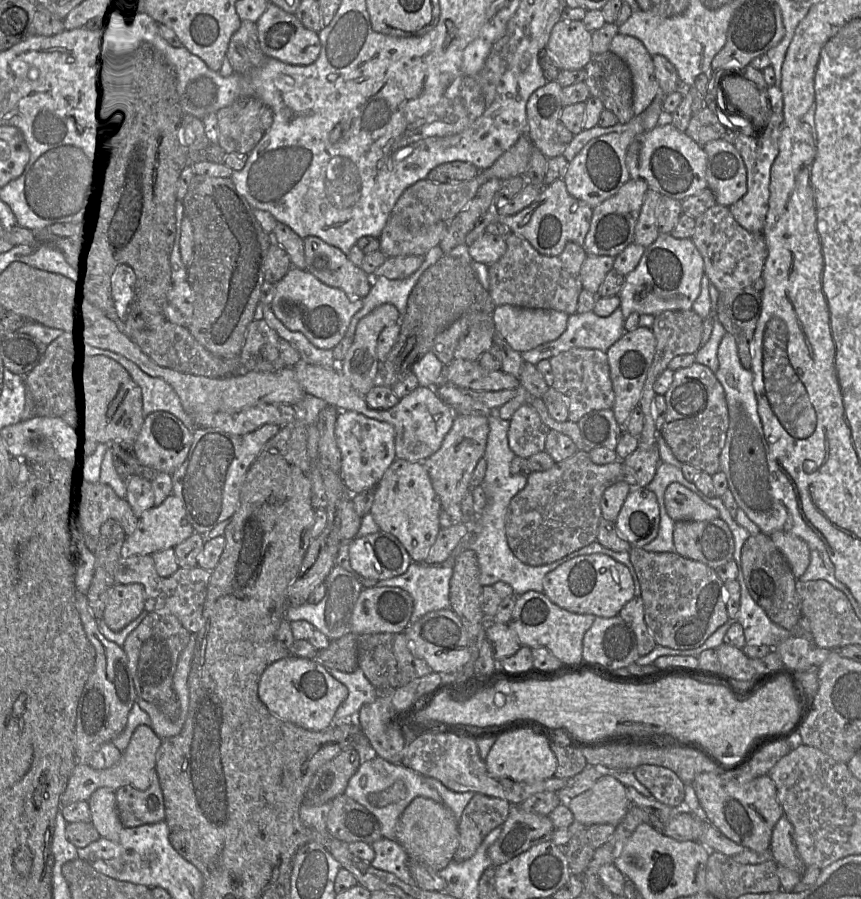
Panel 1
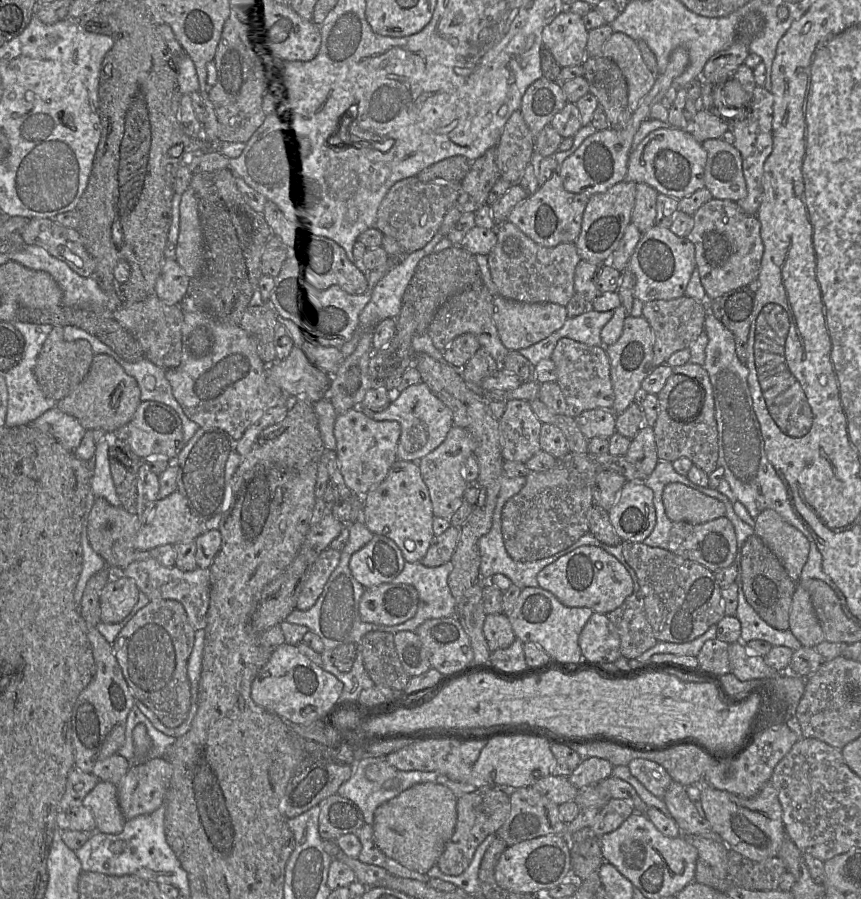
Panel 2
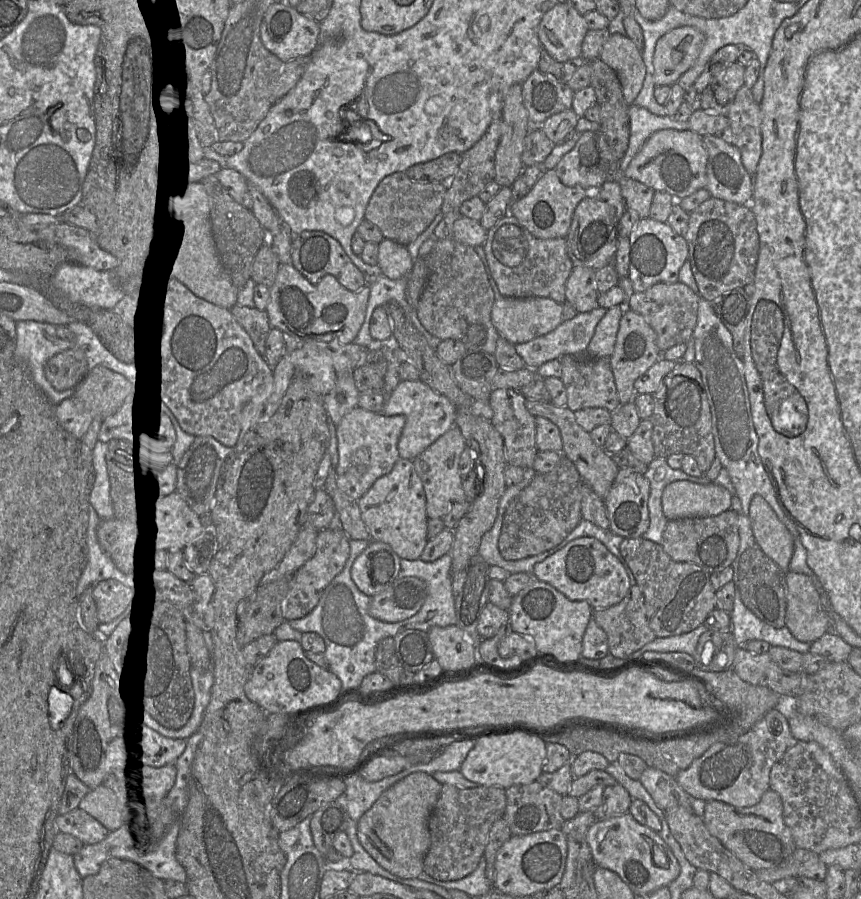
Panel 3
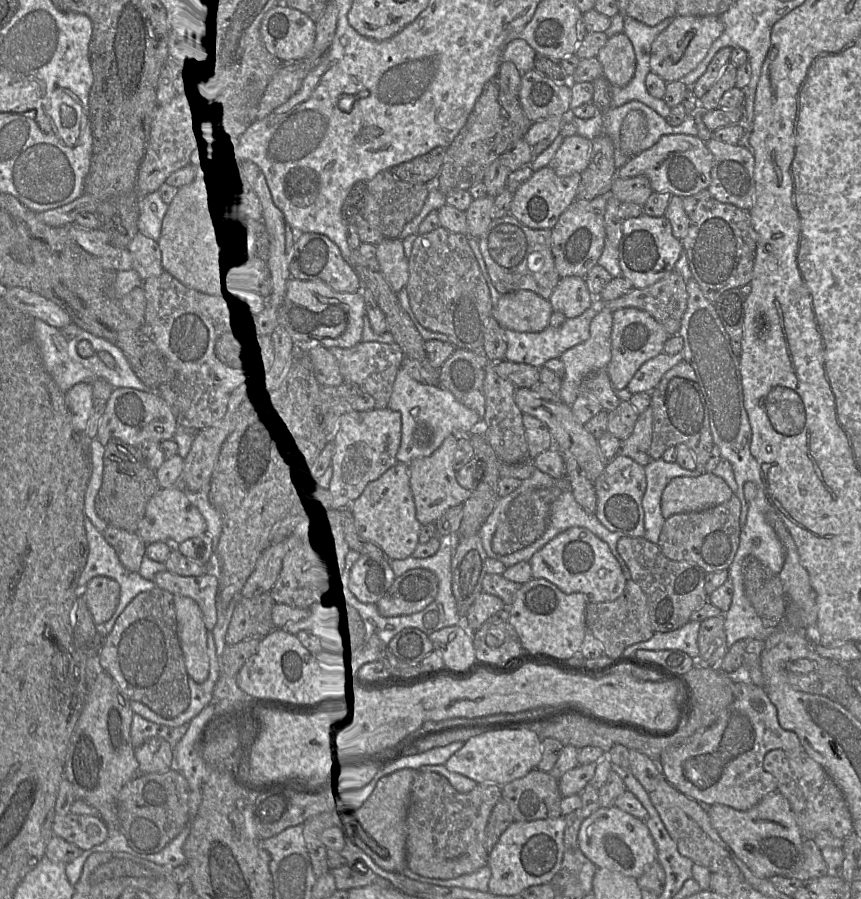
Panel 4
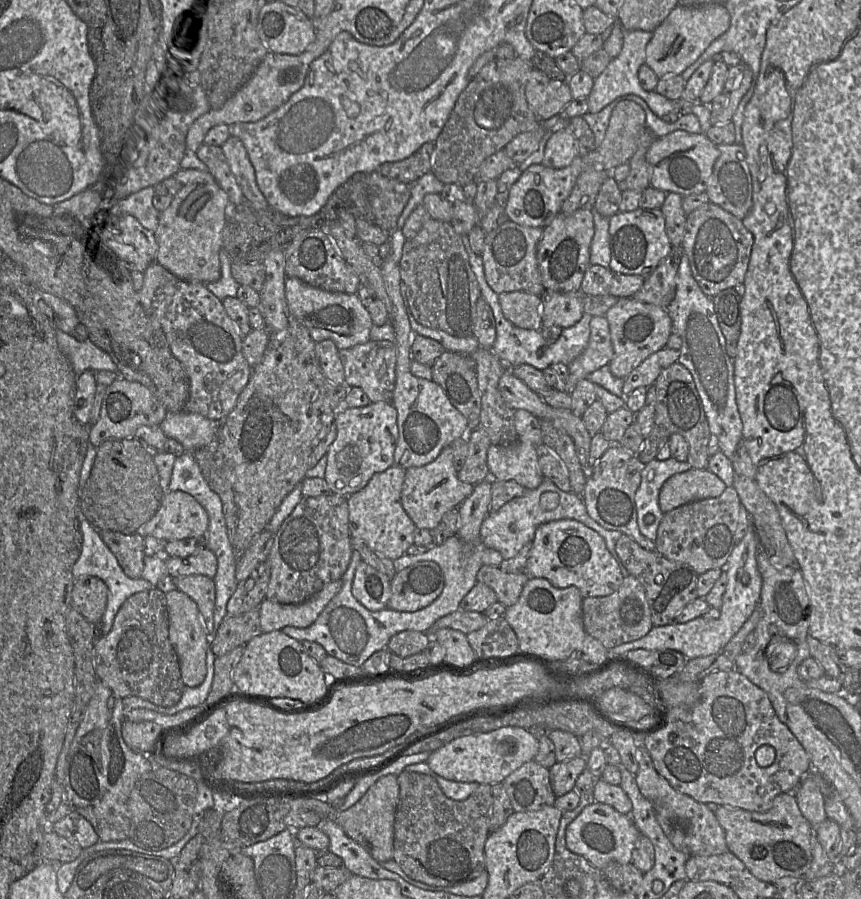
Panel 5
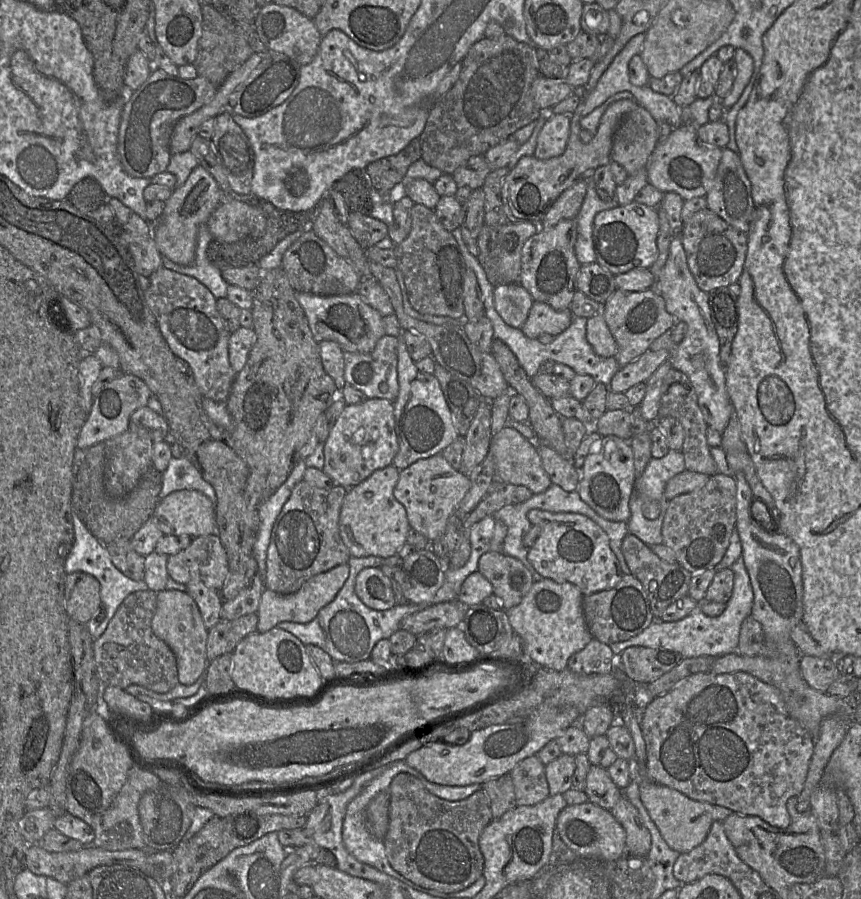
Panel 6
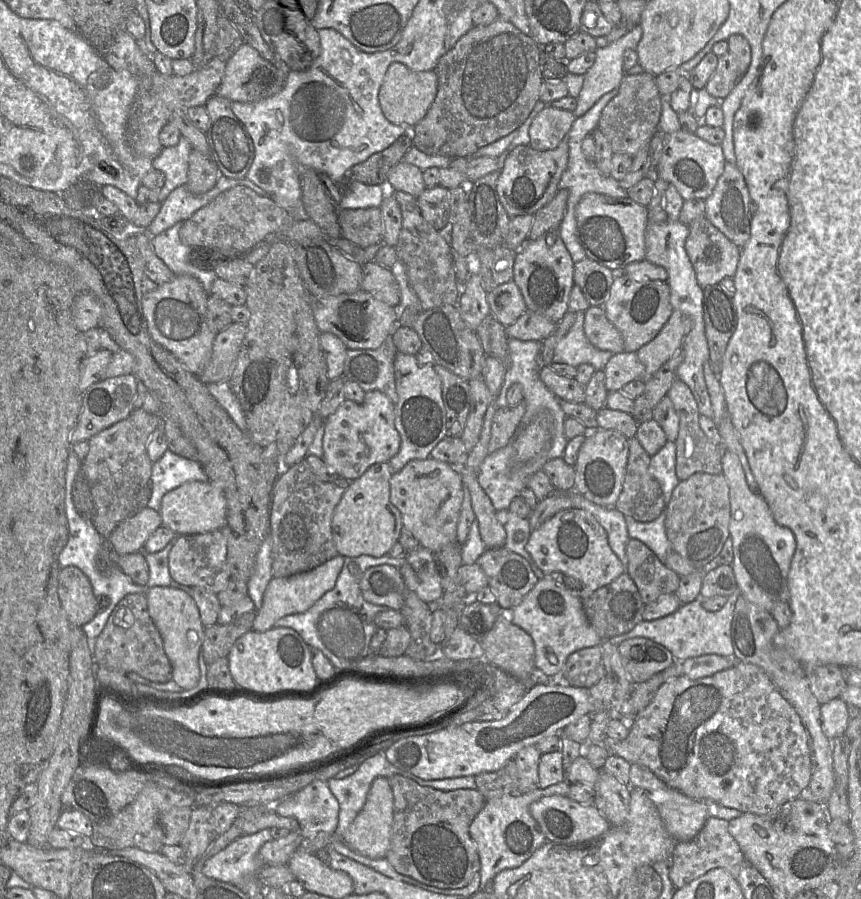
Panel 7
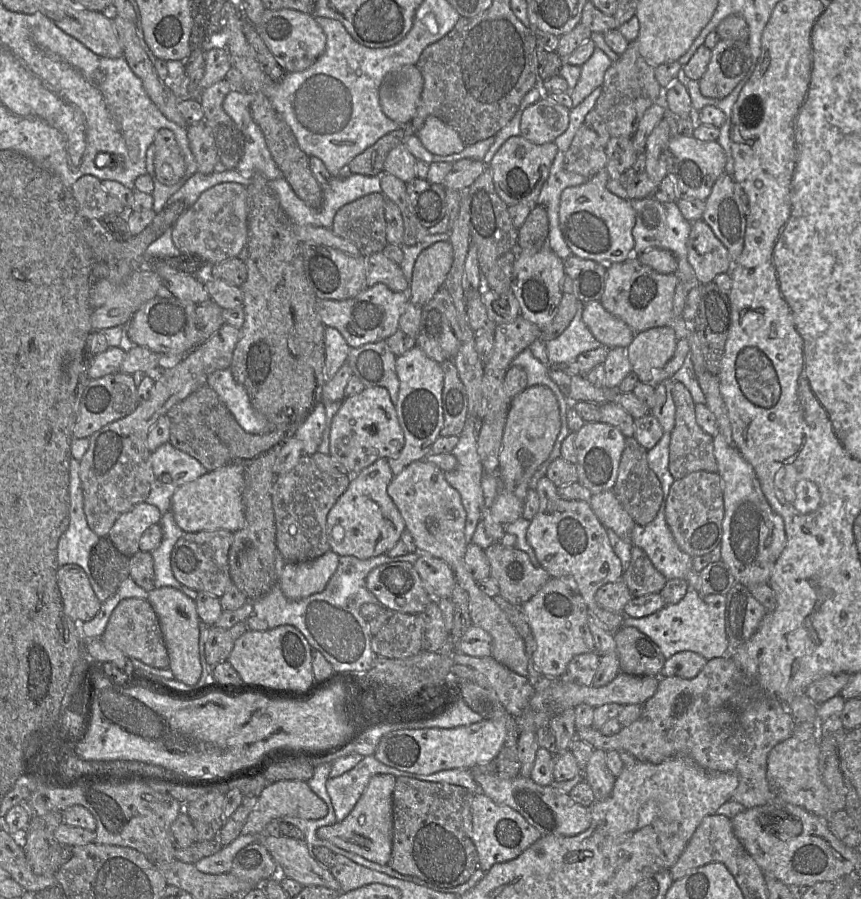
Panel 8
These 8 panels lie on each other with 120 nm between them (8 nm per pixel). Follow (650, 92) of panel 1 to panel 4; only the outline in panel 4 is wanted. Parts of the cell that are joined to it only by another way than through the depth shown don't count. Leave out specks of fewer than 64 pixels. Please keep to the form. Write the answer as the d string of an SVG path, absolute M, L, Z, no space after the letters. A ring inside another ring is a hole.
M623 32L608 38L597 58L602 65L603 76L614 87L625 87L632 80L636 56L630 39Z

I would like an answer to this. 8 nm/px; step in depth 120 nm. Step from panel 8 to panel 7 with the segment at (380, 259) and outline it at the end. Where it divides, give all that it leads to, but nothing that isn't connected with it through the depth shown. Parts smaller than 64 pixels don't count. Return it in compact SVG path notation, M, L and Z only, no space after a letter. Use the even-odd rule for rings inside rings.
M375 261L363 265L361 290L392 307L399 307L400 289L391 271Z

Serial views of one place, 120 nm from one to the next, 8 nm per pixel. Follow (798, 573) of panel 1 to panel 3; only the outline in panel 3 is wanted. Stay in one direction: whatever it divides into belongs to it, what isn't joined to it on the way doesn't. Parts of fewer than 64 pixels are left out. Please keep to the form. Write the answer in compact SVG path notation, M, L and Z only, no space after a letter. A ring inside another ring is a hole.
M756 495L750 503L749 518L756 544L786 574L794 554L793 537L767 501Z

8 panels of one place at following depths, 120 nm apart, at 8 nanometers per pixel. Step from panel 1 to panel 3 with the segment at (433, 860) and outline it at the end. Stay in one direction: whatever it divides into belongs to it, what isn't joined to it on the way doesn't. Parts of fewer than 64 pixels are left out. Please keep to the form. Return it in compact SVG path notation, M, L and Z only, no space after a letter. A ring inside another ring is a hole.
M414 772L385 790L357 821L363 848L384 869L400 878L417 878L431 844L428 822L442 784L426 772Z

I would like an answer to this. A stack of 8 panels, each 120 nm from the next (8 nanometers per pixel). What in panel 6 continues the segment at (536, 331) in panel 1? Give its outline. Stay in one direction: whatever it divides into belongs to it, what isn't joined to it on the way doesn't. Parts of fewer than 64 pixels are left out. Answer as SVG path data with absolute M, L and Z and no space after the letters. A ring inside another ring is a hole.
M507 283L494 288L494 306L503 321L521 329L534 299L520 283Z

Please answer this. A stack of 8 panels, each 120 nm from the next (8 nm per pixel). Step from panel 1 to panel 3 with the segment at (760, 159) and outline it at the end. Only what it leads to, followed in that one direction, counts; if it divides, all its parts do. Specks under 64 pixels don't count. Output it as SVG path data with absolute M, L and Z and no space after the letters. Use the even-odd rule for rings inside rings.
M742 86L736 93L727 115L730 121L730 128L732 129L733 134L735 135L735 146L740 150L742 164L746 171L753 176L753 190L754 190L754 175L757 170L761 155L762 155L762 123L761 123L761 108L760 104L757 103L752 95L750 88Z

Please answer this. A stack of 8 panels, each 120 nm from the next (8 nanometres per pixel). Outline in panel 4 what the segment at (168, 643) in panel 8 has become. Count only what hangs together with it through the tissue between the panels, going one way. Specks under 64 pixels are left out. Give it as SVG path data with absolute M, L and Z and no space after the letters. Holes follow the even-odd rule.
M174 595L177 632L187 673L196 683L203 683L209 674L207 629L198 604L183 595Z

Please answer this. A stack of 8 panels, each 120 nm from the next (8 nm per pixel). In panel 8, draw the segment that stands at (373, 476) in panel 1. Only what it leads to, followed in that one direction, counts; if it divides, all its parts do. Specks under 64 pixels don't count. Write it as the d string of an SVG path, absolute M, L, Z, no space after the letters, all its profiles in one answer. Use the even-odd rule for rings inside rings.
M365 387L359 394L345 397L332 419L329 455L343 464L351 476L356 475L378 459L397 456L404 447L404 434L396 407L384 387Z

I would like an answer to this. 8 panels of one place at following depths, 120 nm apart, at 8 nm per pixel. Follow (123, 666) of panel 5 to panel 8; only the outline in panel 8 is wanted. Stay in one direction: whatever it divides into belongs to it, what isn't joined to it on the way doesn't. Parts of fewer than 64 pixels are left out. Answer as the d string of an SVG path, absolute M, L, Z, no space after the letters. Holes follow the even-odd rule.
M126 598L113 610L101 640L121 650L129 658L158 669L169 668L169 656L162 636L158 617L146 599Z

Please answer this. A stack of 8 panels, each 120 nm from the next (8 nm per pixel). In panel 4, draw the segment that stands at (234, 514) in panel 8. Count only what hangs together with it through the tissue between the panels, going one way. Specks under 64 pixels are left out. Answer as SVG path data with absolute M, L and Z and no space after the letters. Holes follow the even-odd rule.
M183 486L161 488L147 504L145 515L141 520L138 535L146 544L166 542L178 545L187 539L206 533L206 522L198 508L186 496Z

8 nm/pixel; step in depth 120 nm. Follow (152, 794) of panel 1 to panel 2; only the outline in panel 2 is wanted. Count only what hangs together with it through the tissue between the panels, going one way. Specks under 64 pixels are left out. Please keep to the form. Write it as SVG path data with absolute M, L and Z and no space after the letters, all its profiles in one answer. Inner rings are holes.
M165 758L132 764L117 785L118 803L126 820L150 814L159 808L173 774Z

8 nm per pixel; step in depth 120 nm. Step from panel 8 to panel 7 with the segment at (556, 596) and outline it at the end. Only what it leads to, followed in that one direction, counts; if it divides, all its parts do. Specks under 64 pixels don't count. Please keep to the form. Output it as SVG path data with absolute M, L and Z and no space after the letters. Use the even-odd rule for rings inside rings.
M555 576L538 580L522 602L507 613L510 620L533 639L536 671L549 679L559 679L569 655L602 642L587 620L579 595L561 584Z

